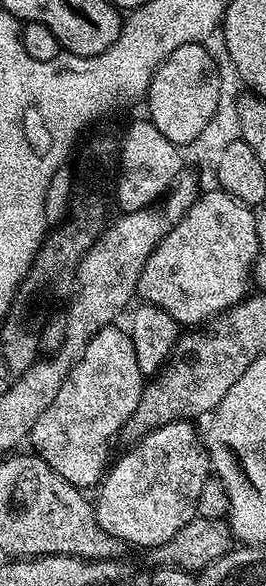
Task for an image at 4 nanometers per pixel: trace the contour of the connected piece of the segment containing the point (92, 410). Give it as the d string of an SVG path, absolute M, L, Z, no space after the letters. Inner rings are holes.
M120 325L103 327L94 333L80 360L73 365L66 381L62 381L58 397L50 401L50 409L33 425L30 443L36 446L35 454L73 486L95 488L113 462L112 446L116 438L121 438L134 409L138 409L145 386L146 376L138 369L131 334Z

